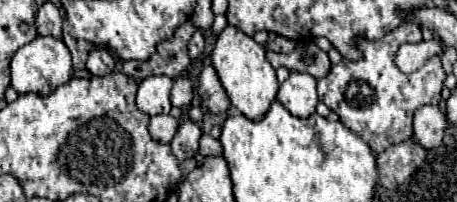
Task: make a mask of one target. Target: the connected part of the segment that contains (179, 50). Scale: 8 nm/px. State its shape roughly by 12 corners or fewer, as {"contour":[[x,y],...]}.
{"contour":[[188,18],[144,62],[122,70],[136,82],[180,76],[191,63],[187,45],[196,31]]}

